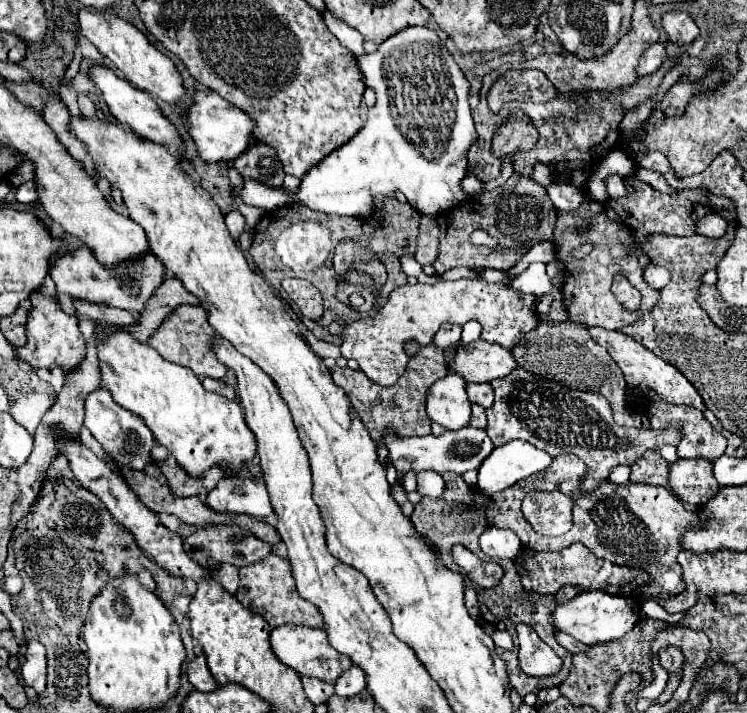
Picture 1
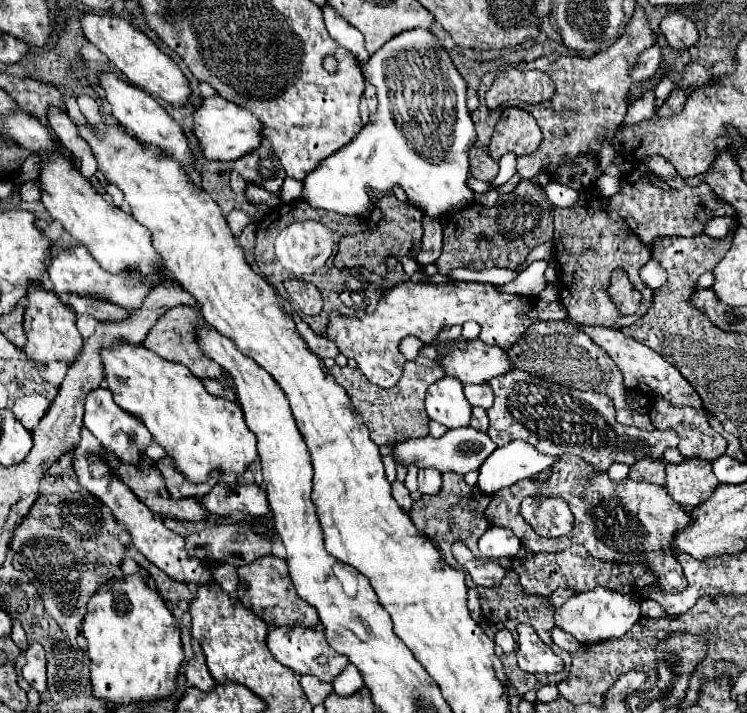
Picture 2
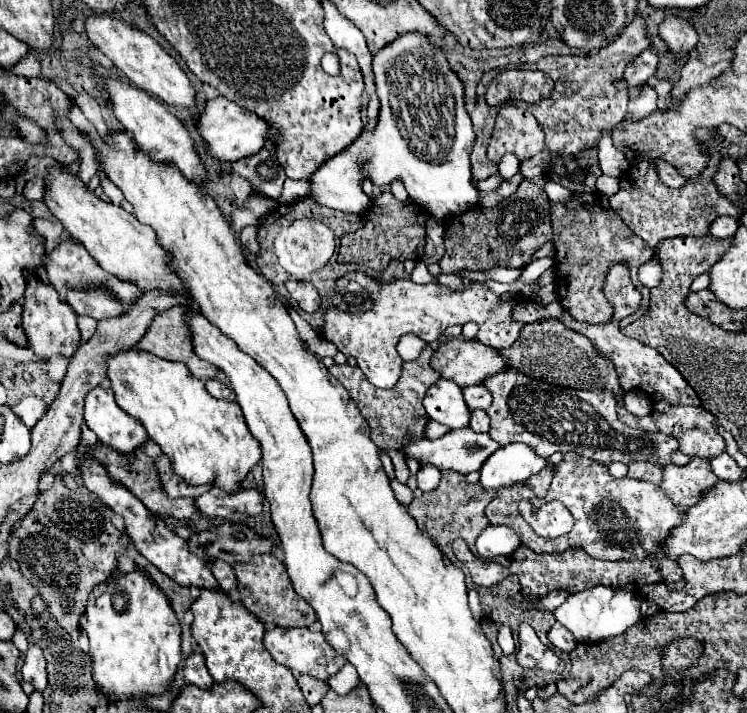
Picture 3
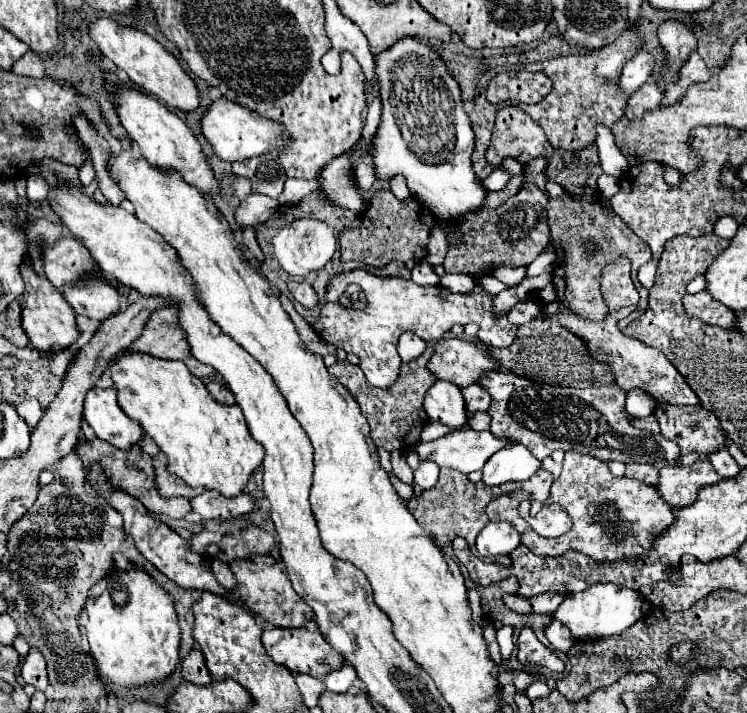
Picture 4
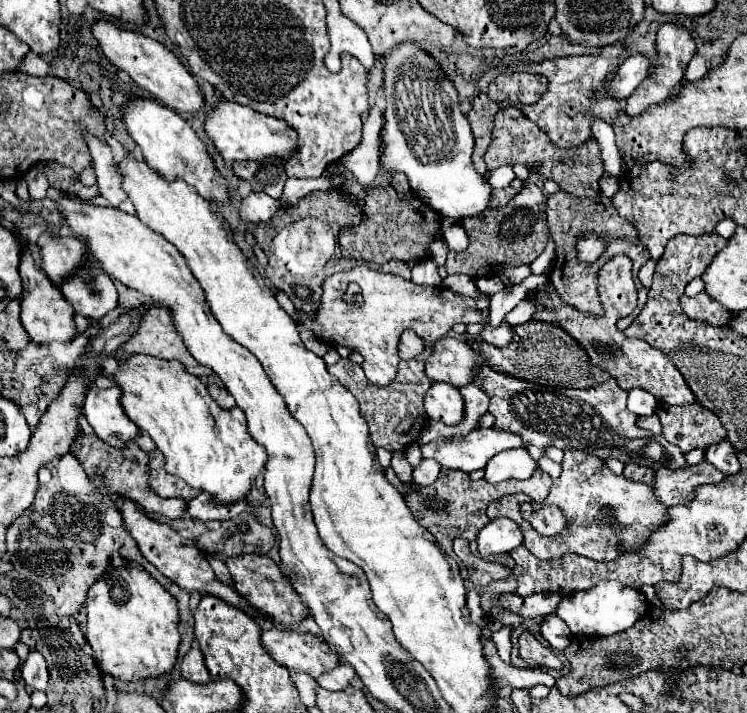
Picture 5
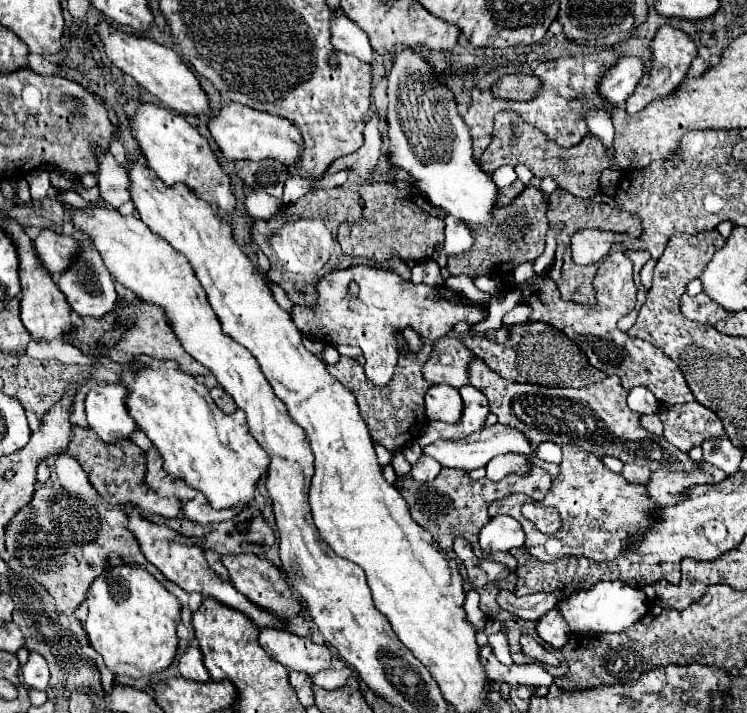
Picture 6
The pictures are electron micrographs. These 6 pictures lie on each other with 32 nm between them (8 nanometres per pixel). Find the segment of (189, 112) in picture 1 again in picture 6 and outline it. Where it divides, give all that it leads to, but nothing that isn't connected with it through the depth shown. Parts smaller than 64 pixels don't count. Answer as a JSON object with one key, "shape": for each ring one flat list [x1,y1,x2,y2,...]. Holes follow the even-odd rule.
{"shape":[[236,102,222,104,218,114,208,122,208,132,216,140,220,152,226,160,264,160,272,158,284,162,286,166,294,160,300,160,300,130,296,130,288,120,272,116,266,112,256,112,248,106]]}

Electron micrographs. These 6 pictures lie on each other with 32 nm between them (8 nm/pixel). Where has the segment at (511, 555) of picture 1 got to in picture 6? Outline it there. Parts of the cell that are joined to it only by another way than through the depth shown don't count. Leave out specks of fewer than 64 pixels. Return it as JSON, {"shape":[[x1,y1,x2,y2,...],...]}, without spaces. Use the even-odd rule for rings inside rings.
{"shape":[[496,516,482,528,478,542,482,552,510,552,524,544,524,532,510,516]]}

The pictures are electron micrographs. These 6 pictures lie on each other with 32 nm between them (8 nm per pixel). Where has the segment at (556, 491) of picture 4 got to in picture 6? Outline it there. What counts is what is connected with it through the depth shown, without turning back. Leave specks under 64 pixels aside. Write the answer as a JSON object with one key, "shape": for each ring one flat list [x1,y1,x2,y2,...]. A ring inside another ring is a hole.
{"shape":[[574,444,564,446,560,474,552,480,552,488,546,500,542,500,544,506,558,508,560,516,564,518,564,528,552,536,532,528,532,522,524,520,520,512,522,504,527,503,527,500,532,502,525,494,504,496,502,500,490,504,488,514,490,518,506,514,518,520,526,534,524,548,542,562,554,562,564,556,584,556,596,562,614,560,624,548,628,548,632,542,638,542,646,534,660,512,660,506,650,500,644,484,630,484,622,474,610,472,598,456,584,452]]}

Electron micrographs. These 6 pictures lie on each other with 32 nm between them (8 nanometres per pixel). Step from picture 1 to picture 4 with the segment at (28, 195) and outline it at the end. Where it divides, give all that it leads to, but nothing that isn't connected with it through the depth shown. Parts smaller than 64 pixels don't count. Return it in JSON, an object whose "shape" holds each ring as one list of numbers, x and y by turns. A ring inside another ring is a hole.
{"shape":[[38,174,30,176,28,178,28,186,26,186,28,200,32,200,32,202,34,200,46,200,46,194,48,194,48,182]]}

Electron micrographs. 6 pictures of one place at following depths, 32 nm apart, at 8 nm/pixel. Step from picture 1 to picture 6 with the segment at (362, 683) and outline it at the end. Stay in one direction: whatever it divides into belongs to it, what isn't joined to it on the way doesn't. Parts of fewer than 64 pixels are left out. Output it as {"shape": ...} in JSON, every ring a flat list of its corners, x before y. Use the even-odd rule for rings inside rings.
{"shape":[[344,666,342,670,330,668,328,672,320,672,320,676,312,676,312,680,314,680,314,684,320,686,320,688,336,690,336,688,346,686,350,676,352,676,352,668,350,668,350,666]]}

